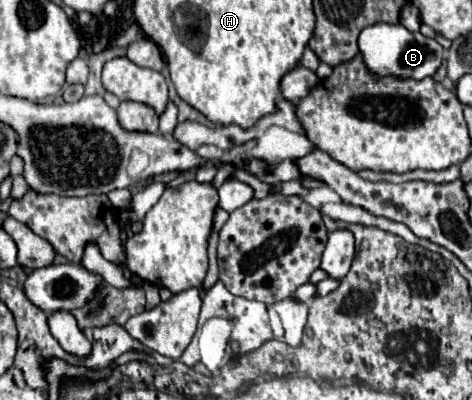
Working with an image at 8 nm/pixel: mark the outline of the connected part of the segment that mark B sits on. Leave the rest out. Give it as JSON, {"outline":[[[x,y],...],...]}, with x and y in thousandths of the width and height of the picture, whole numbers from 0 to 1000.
{"outline":[[[805,55],[805,60],[780,65],[767,75],[758,95],[758,115],[763,115],[763,130],[771,135],[775,165],[801,190],[835,185],[847,195],[894,200],[903,190],[915,190],[941,145],[941,120],[924,100],[894,90],[890,80],[869,80],[852,60]]]}

